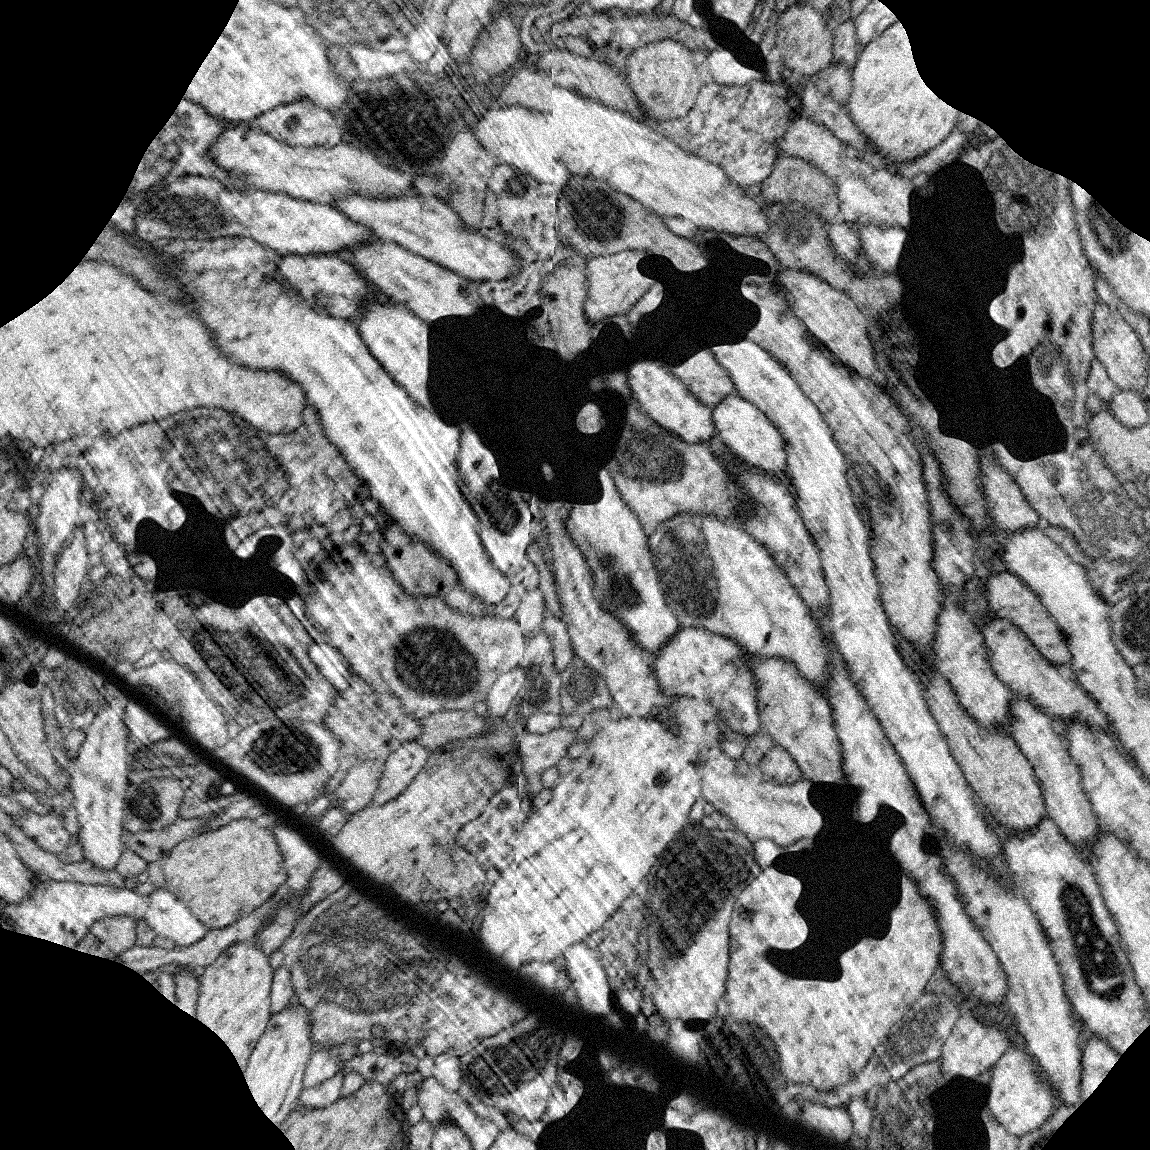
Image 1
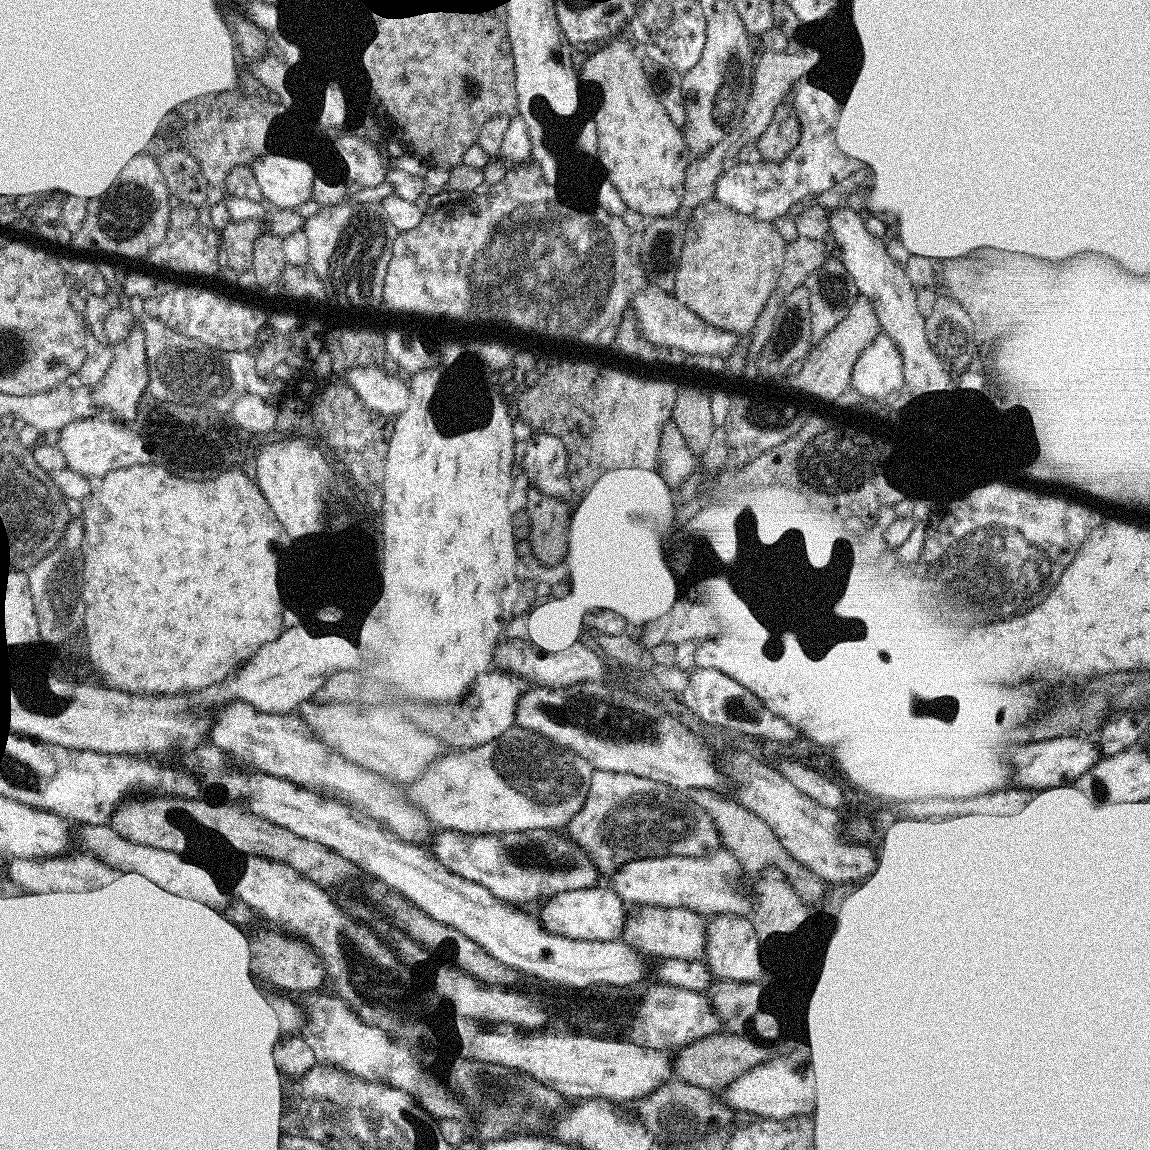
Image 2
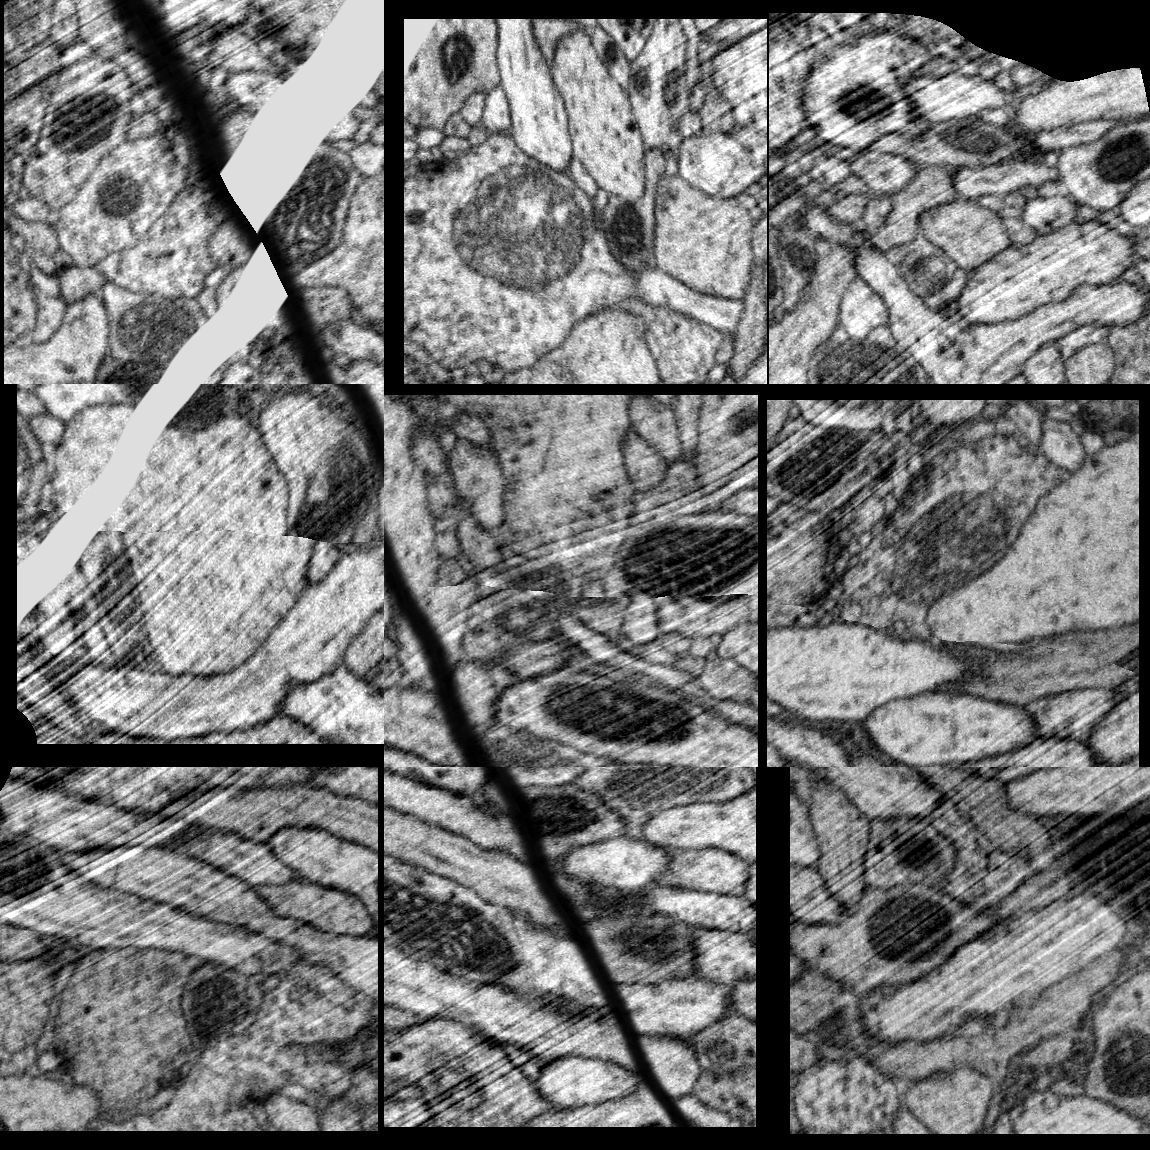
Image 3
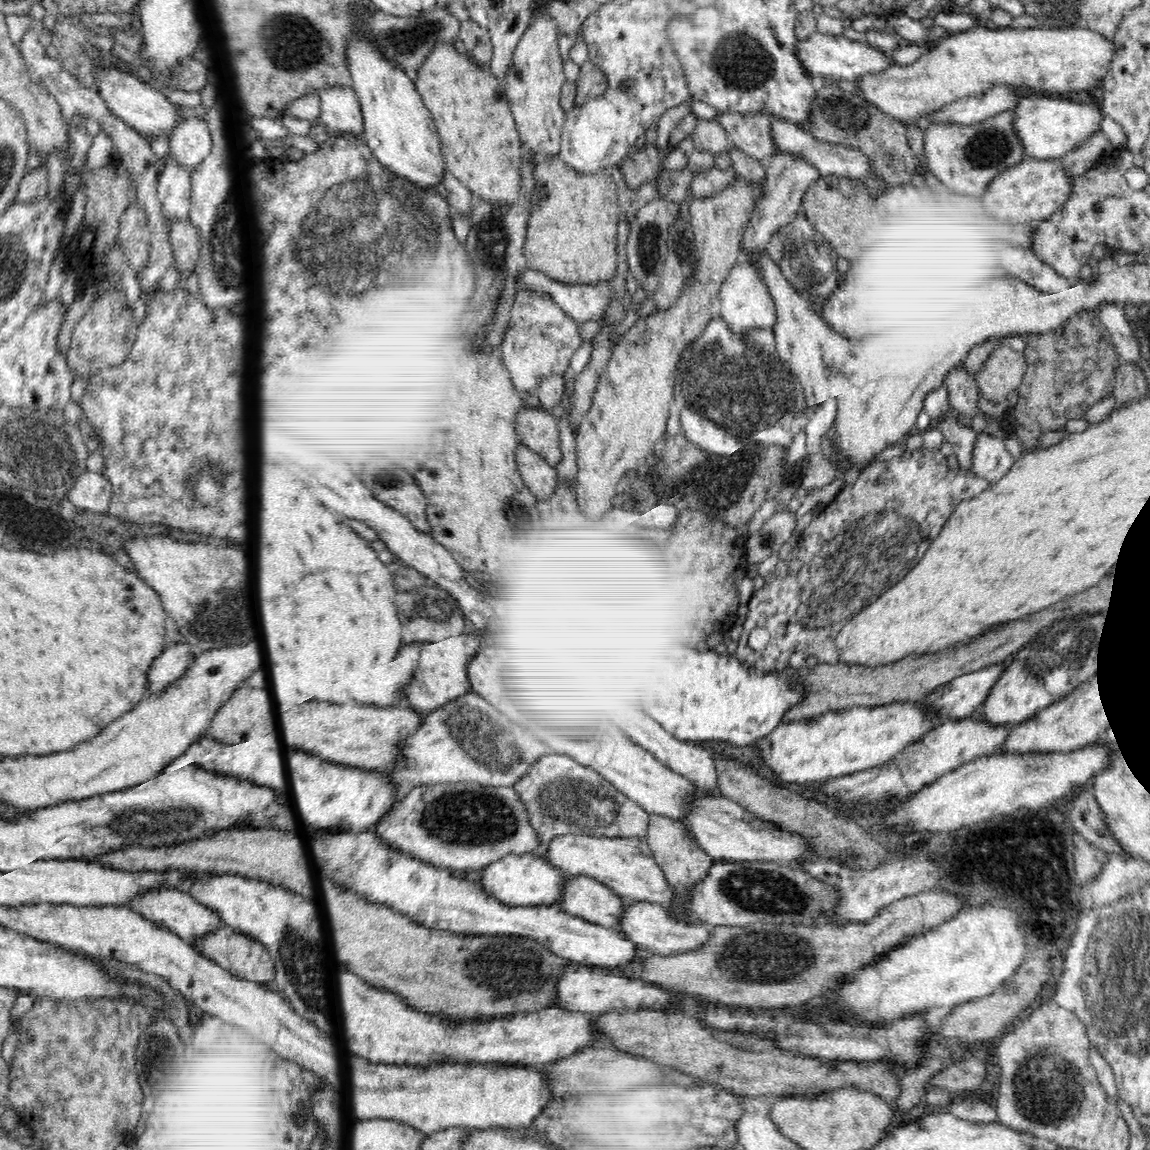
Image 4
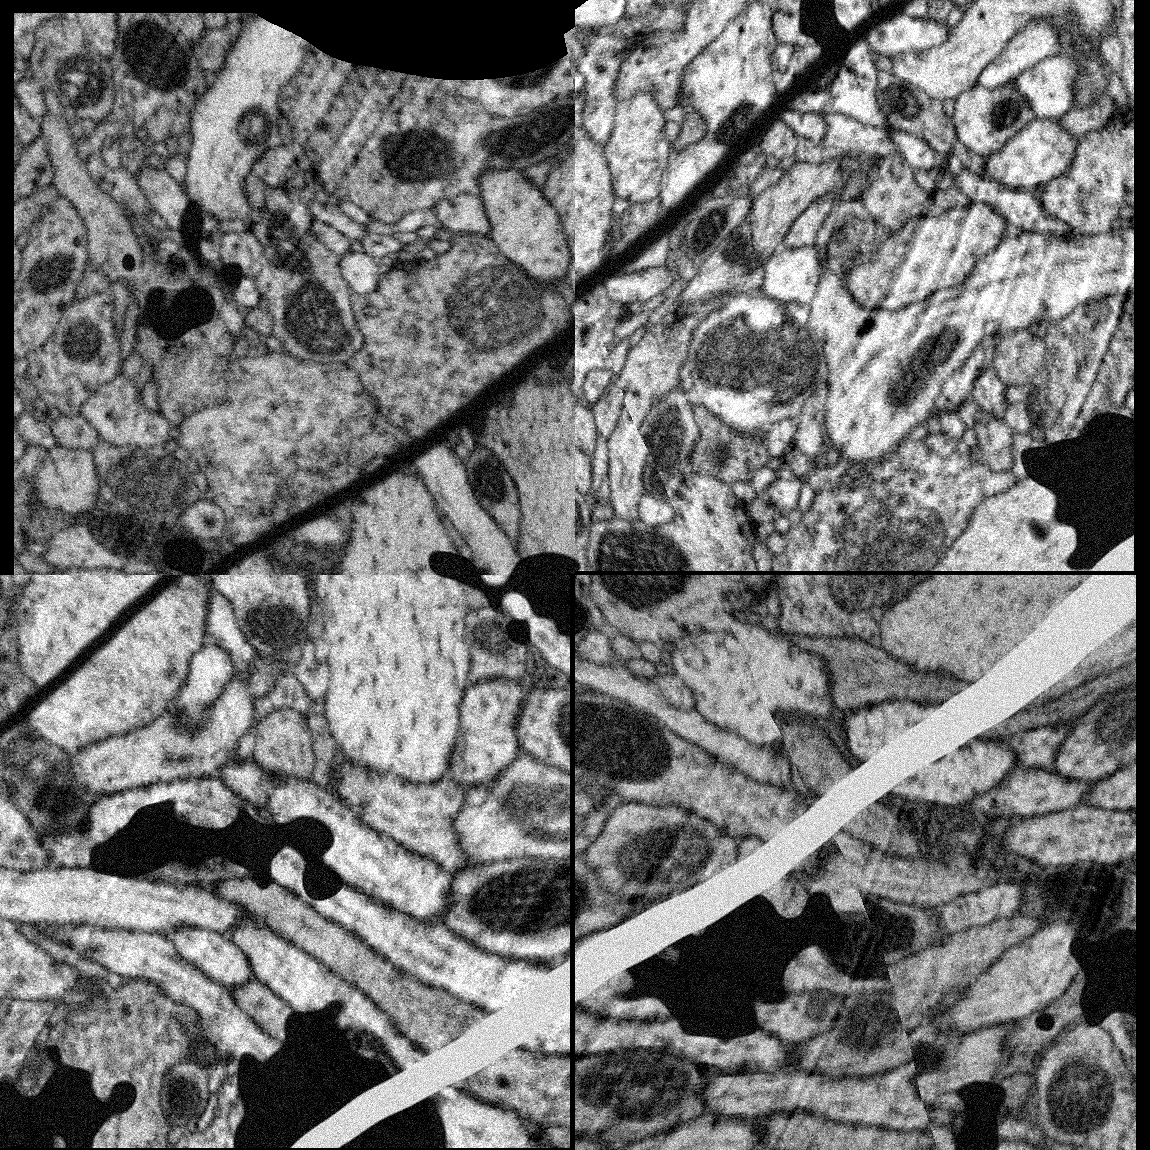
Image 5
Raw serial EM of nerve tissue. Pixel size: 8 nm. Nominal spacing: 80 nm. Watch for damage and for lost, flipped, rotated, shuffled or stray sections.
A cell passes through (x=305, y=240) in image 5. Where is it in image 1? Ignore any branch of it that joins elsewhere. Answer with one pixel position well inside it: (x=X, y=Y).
(x=516, y=1066)

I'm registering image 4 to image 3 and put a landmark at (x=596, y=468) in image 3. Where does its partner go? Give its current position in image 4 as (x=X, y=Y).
(x=498, y=480)

